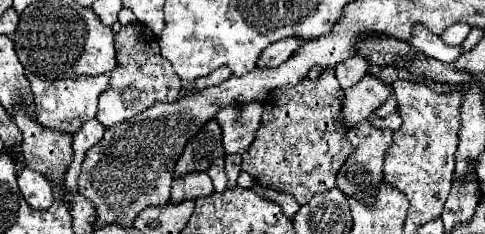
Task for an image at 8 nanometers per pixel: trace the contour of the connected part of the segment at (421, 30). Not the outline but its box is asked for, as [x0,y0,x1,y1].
[403,24,461,66]

